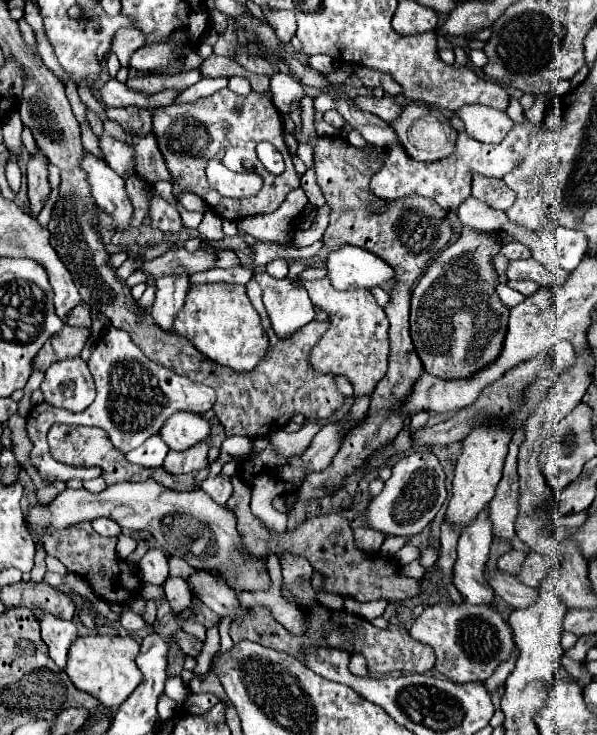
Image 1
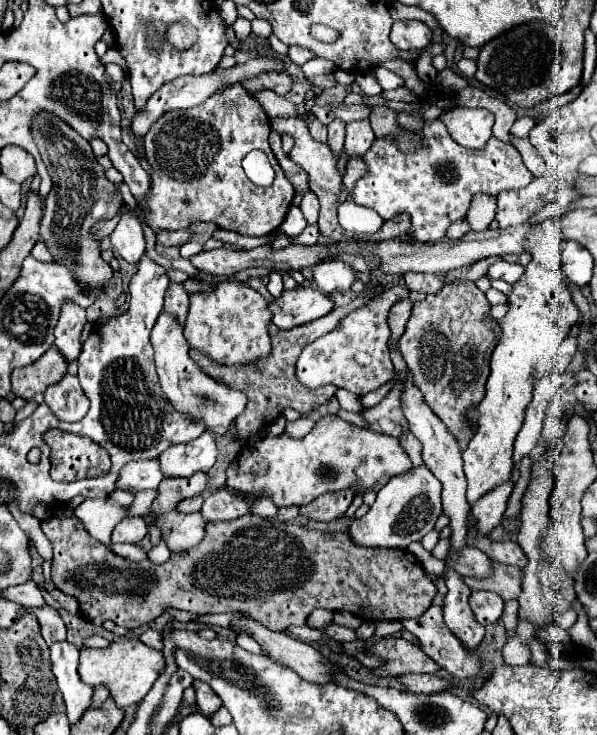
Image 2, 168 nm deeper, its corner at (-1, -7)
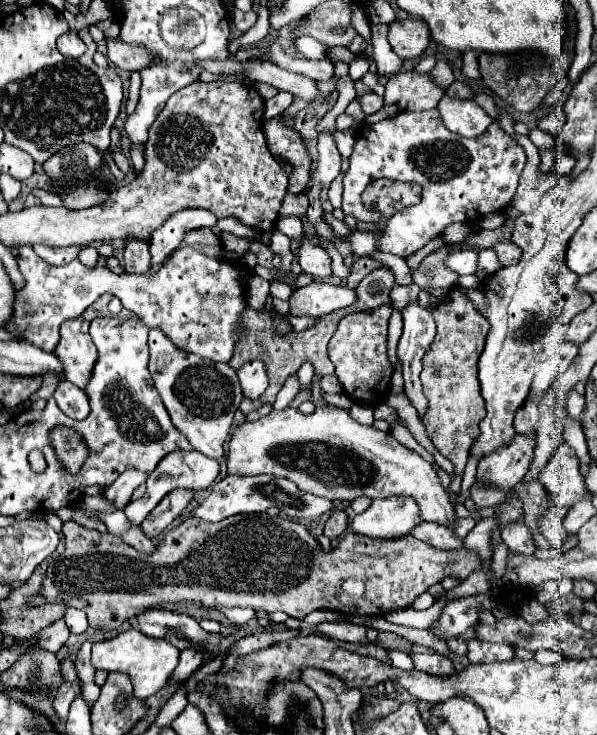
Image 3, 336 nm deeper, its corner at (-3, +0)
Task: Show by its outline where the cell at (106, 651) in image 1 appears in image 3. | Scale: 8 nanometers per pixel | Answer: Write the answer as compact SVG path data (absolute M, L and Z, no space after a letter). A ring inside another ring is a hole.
M134 628L118 634L112 640L96 642L92 646L92 664L98 670L126 672L132 680L134 696L140 700L146 700L148 696L156 694L158 690L162 690L168 684L168 678L172 676L174 668L178 666L178 656L180 656L180 650L176 646L172 646L168 640L144 636L142 632L138 632Z

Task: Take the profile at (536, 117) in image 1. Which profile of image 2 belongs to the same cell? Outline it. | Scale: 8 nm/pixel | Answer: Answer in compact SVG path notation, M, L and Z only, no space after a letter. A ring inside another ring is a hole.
M520 117L516 123L514 123L514 127L512 127L512 133L514 135L518 135L518 137L526 137L528 135L528 131L534 127L534 117Z

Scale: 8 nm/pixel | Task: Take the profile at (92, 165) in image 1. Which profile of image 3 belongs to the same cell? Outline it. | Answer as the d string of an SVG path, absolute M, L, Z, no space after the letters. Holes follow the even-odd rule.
M128 238L124 246L124 272L126 274L148 274L152 268L148 244L144 240Z

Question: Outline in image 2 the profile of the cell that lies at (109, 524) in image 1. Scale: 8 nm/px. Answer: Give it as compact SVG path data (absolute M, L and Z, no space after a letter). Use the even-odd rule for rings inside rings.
M128 517L114 527L112 539L114 539L114 543L138 543L144 539L146 533L148 533L148 529L142 519Z

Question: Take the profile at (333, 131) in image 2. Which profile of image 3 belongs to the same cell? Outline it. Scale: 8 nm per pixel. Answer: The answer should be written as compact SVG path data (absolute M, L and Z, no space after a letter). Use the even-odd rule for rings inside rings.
M320 134L318 138L318 164L310 180L322 188L330 188L332 180L340 174L340 152L334 144L334 134Z

